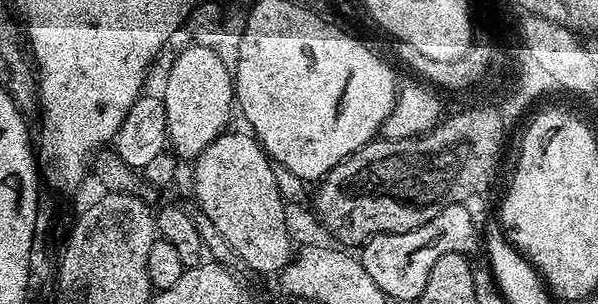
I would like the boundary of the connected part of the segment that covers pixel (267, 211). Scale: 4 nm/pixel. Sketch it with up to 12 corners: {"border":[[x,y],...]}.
{"border":[[250,132],[194,158],[198,212],[236,258],[293,258],[275,165]]}

